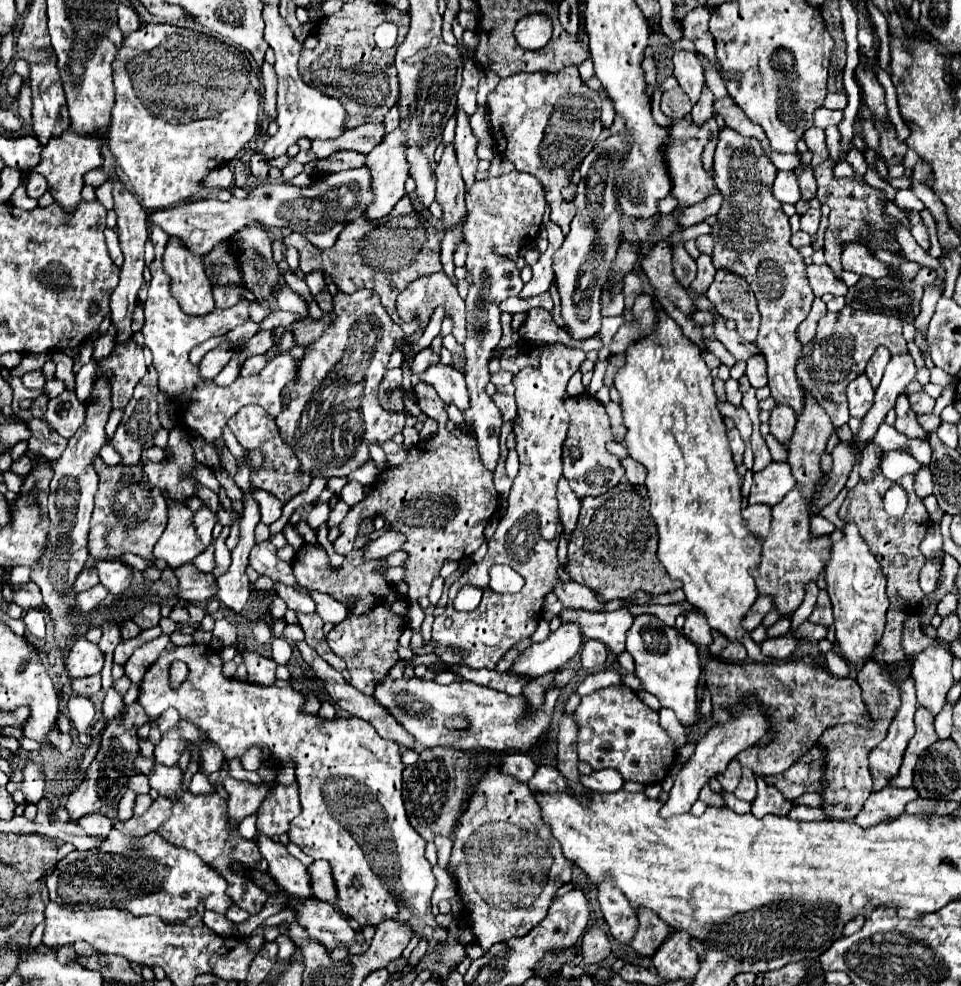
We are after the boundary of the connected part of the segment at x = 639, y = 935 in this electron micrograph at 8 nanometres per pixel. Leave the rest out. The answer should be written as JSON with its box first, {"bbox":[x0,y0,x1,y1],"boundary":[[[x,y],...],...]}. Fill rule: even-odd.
{"bbox":[630,908,670,956],"boundary":[[[634,908],[636,918],[638,918],[638,928],[636,934],[630,942],[630,946],[642,954],[642,956],[652,956],[652,952],[656,952],[656,946],[662,944],[662,940],[668,936],[670,926],[664,924],[664,920],[660,920],[656,916],[656,912],[648,910],[648,908]]]}

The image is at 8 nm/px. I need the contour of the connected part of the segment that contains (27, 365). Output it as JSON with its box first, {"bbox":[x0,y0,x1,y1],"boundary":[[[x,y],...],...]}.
{"bbox":[10,352,53,377],"boundary":[[[45,352],[42,354],[25,354],[23,356],[21,363],[10,370],[10,376],[12,377],[21,377],[26,372],[41,370],[44,364],[51,359],[53,354],[52,352]]]}

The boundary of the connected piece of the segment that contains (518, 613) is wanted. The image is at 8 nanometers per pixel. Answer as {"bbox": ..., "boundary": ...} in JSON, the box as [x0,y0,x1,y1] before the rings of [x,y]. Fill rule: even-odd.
{"bbox":[432,342,586,670],"boundary":[[[560,342],[548,344],[540,354],[536,368],[524,368],[514,376],[518,416],[514,420],[516,450],[520,456],[520,472],[514,478],[508,508],[502,516],[494,536],[488,540],[488,554],[482,562],[472,564],[470,570],[450,586],[450,600],[444,616],[434,620],[432,638],[438,642],[434,654],[444,664],[466,664],[470,668],[494,670],[500,656],[516,646],[520,640],[530,638],[542,618],[542,602],[558,574],[558,538],[562,524],[558,518],[556,484],[562,476],[562,448],[568,432],[568,412],[564,410],[566,384],[580,368],[586,352],[570,348]],[[518,552],[518,560],[510,554]],[[494,564],[508,564],[524,578],[524,588],[518,594],[498,594],[488,582],[488,570]],[[472,584],[482,590],[482,602],[474,612],[458,612],[452,602],[462,586]],[[444,618],[452,618],[452,628],[444,626]],[[466,654],[466,656],[464,656]]]}

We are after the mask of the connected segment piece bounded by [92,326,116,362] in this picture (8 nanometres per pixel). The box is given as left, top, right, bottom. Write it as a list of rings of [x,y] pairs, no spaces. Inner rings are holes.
[[[110,326],[108,332],[96,342],[96,348],[94,348],[94,354],[92,354],[92,360],[94,360],[94,362],[104,360],[104,358],[112,352],[112,348],[114,348],[114,344],[112,344],[112,336],[116,336],[116,332],[112,332],[112,326]]]

